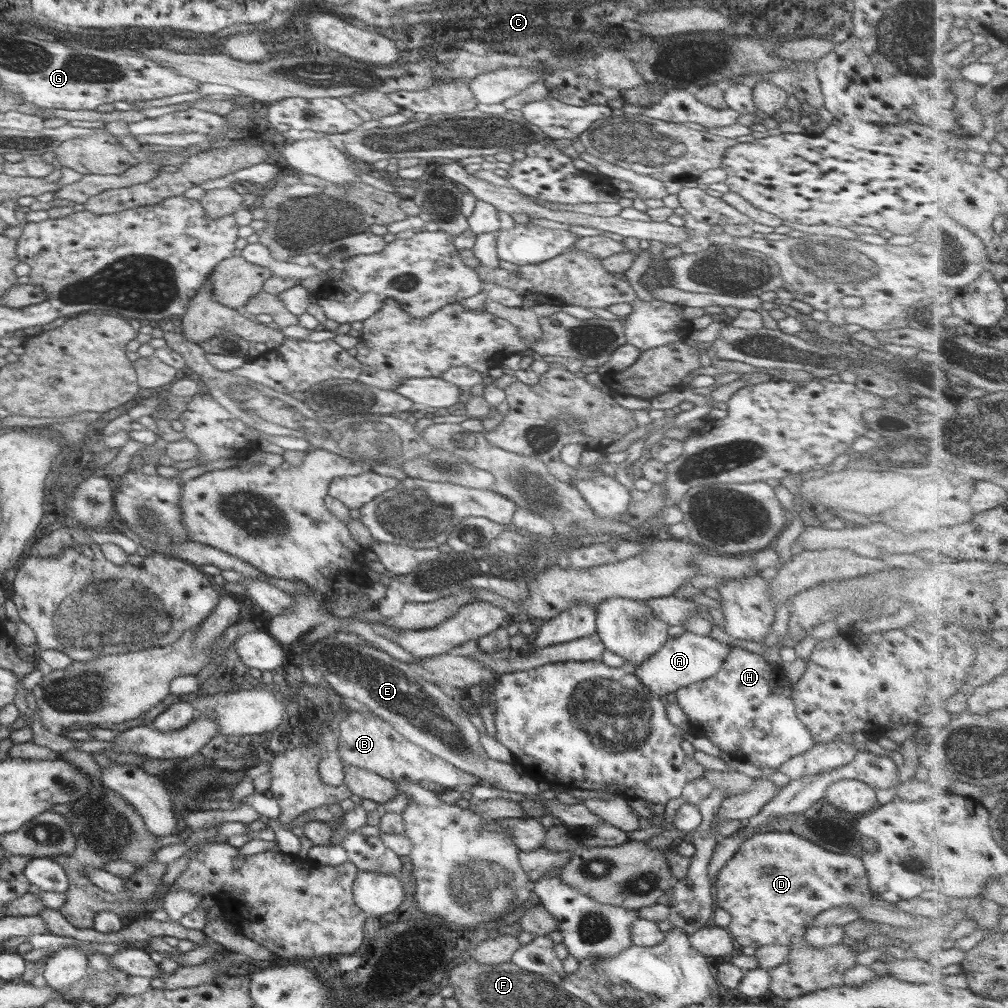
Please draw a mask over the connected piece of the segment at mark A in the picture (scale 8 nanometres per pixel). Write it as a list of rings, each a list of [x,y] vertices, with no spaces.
[[[684,632],[677,637],[669,636],[655,654],[630,671],[645,688],[649,689],[649,692],[658,697],[663,694],[665,696],[688,684],[697,683],[713,676],[719,670],[720,664],[723,664],[729,648],[708,636],[697,636],[697,634]]]

